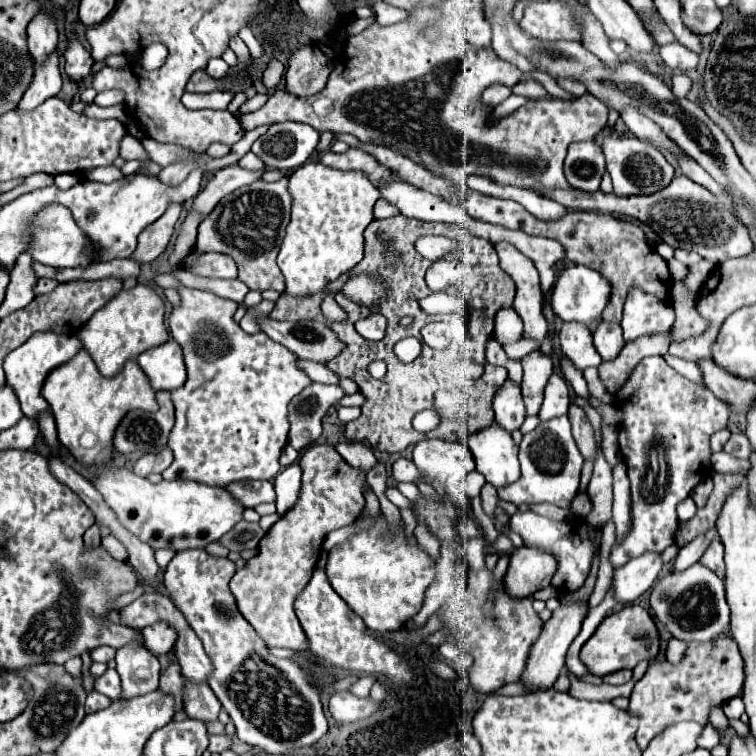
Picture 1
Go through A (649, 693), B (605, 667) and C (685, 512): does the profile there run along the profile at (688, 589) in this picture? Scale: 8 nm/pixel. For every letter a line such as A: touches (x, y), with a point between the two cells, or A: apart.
A: touches (707, 641)
B: touches (652, 613)
C: apart

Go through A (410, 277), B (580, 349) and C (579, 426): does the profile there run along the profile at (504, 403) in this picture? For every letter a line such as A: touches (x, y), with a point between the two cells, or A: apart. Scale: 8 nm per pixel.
A: touches (492, 400)
B: apart
C: apart

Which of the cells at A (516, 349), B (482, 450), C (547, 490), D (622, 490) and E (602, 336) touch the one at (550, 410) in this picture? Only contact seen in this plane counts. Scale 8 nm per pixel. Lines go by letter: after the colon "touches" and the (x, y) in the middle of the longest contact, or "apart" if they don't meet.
A: apart
B: apart
C: touches (554, 418)
D: apart
E: apart

